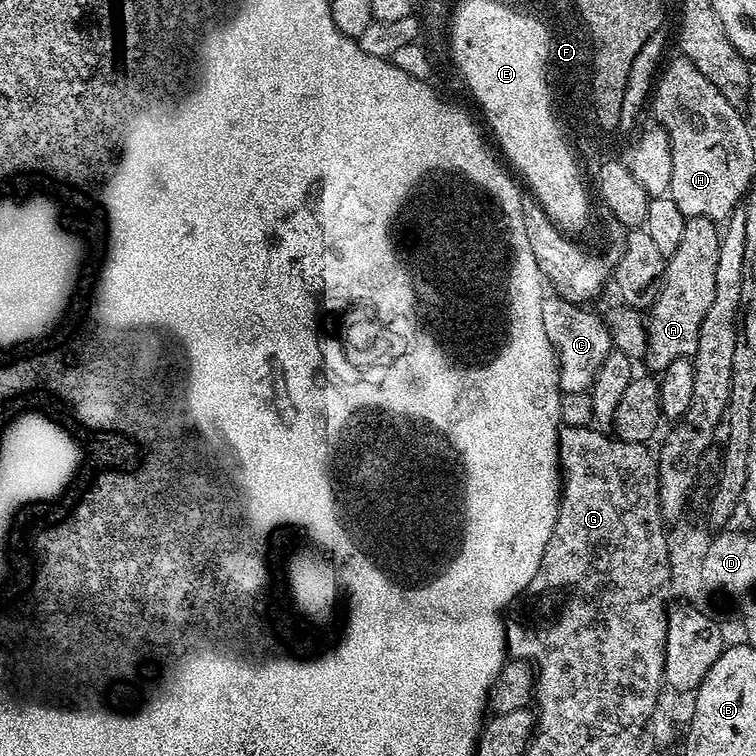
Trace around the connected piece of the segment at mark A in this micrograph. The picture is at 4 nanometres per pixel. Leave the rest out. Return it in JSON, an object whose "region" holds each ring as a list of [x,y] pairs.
{"region":[[[690,216],[685,219],[682,242],[678,242],[678,250],[667,257],[658,291],[650,304],[652,313],[646,316],[646,361],[653,368],[653,373],[663,372],[670,362],[678,358],[690,358],[698,350],[698,330],[702,330],[702,318],[706,318],[706,310],[710,310],[710,302],[714,302],[716,293],[714,270],[718,268],[720,233],[717,221],[708,216]]]}

